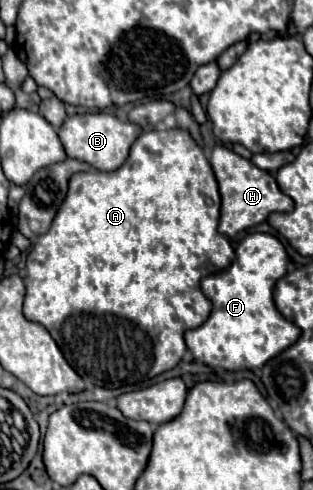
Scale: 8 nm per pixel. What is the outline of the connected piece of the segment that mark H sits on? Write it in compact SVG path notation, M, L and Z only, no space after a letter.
M216 146L210 156L210 164L214 168L218 186L220 186L220 196L222 196L222 208L220 208L220 226L218 230L226 236L236 236L238 232L256 226L268 218L272 212L292 212L294 210L294 200L286 196L276 180L266 172L254 166L250 160L238 156L236 152L228 150L226 146Z

